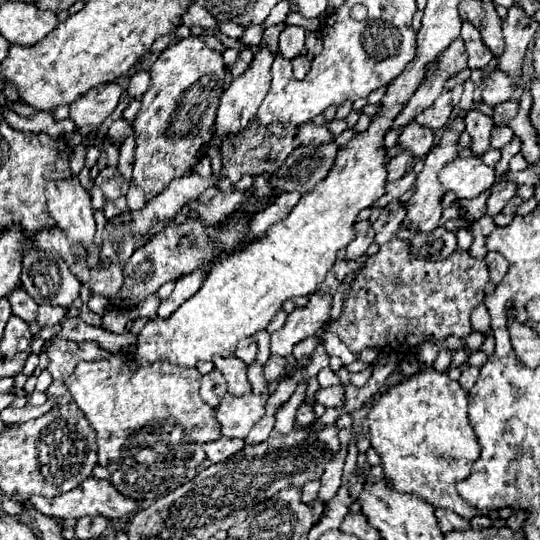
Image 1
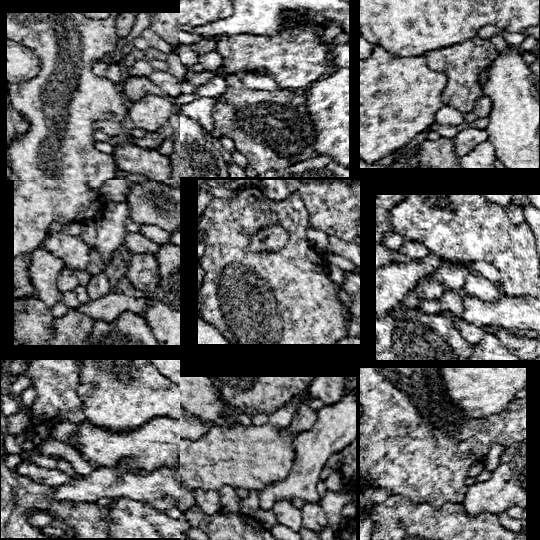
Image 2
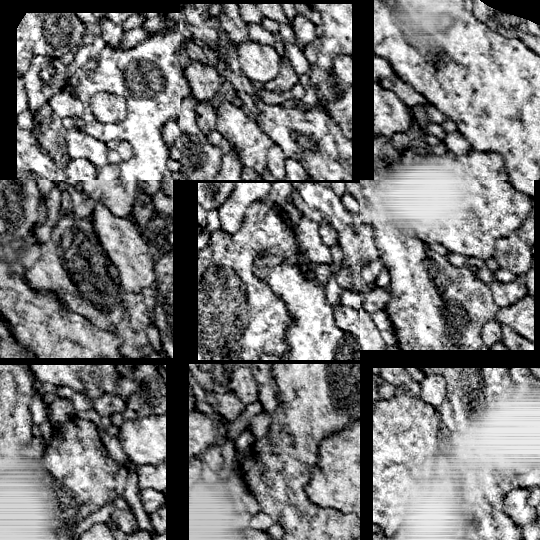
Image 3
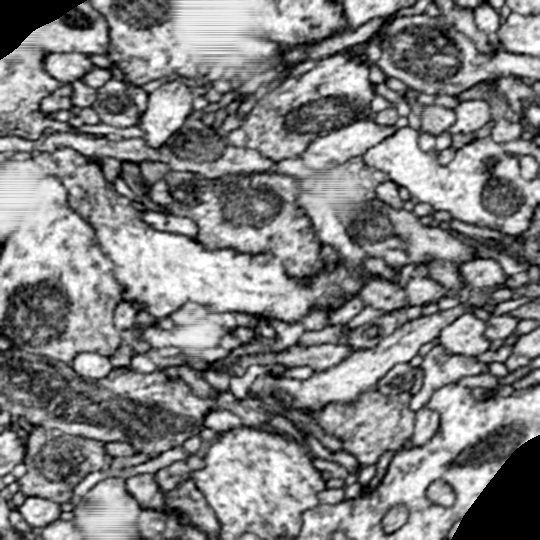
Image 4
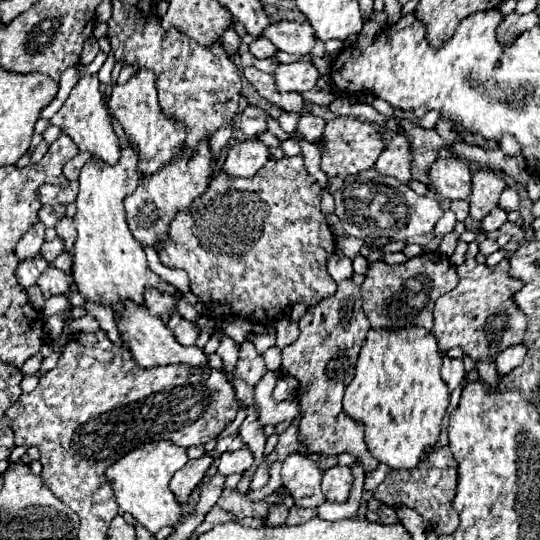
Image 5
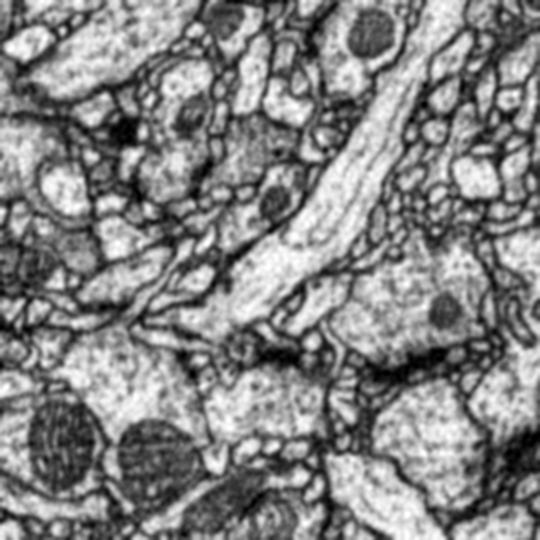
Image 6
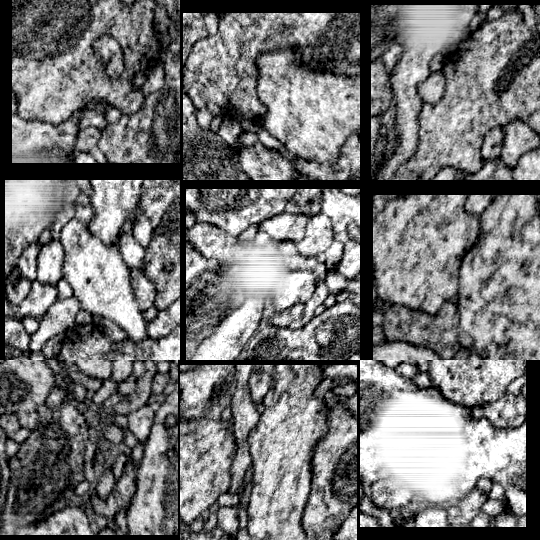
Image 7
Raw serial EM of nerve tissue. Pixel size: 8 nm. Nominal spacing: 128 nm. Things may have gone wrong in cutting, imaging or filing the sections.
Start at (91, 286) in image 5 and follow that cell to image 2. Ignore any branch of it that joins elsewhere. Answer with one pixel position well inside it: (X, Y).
(246, 456)

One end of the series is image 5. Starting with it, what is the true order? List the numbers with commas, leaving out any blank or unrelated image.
5, 2, 7, 3, 4, 1, 6

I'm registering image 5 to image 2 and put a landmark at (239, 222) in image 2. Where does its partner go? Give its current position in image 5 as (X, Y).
(300, 220)

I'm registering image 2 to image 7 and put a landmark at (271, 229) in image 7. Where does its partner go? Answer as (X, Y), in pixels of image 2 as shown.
(55, 297)

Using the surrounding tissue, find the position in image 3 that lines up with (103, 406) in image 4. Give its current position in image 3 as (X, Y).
(468, 373)

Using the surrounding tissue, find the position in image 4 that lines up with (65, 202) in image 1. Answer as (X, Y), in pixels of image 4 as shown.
(185, 86)

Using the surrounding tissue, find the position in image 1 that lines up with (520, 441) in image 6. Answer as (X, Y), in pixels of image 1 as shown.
(530, 454)

